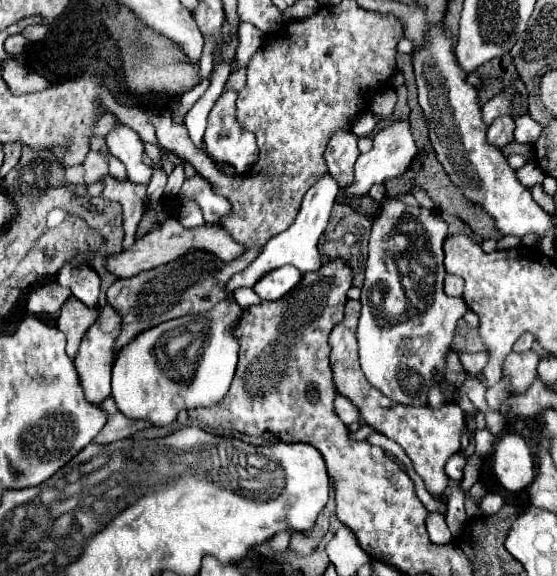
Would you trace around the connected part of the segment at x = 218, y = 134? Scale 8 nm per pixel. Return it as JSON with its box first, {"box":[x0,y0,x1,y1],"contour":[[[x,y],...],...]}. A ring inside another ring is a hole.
{"box":[204,91,258,175],"contour":[[[224,91],[220,95],[220,99],[216,101],[216,105],[212,107],[210,117],[208,117],[208,127],[206,127],[206,133],[204,133],[204,145],[206,145],[206,153],[212,157],[212,161],[232,165],[236,169],[236,173],[242,175],[242,173],[248,173],[250,167],[256,163],[258,147],[256,147],[254,133],[244,131],[238,125],[234,101],[236,101],[236,91]]]}

